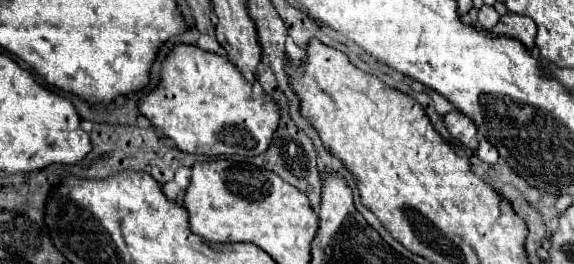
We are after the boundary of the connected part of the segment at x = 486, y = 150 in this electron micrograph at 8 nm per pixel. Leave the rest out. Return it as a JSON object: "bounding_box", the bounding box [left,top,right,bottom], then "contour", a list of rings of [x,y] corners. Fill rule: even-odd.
{"bounding_box":[477,138,499,166],"contour":[[[481,138],[481,140],[479,140],[477,156],[479,156],[479,160],[481,160],[481,162],[485,162],[485,164],[489,164],[489,166],[493,166],[493,164],[497,162],[497,158],[499,158],[497,150],[495,150],[495,148],[485,140],[485,138]]]}

